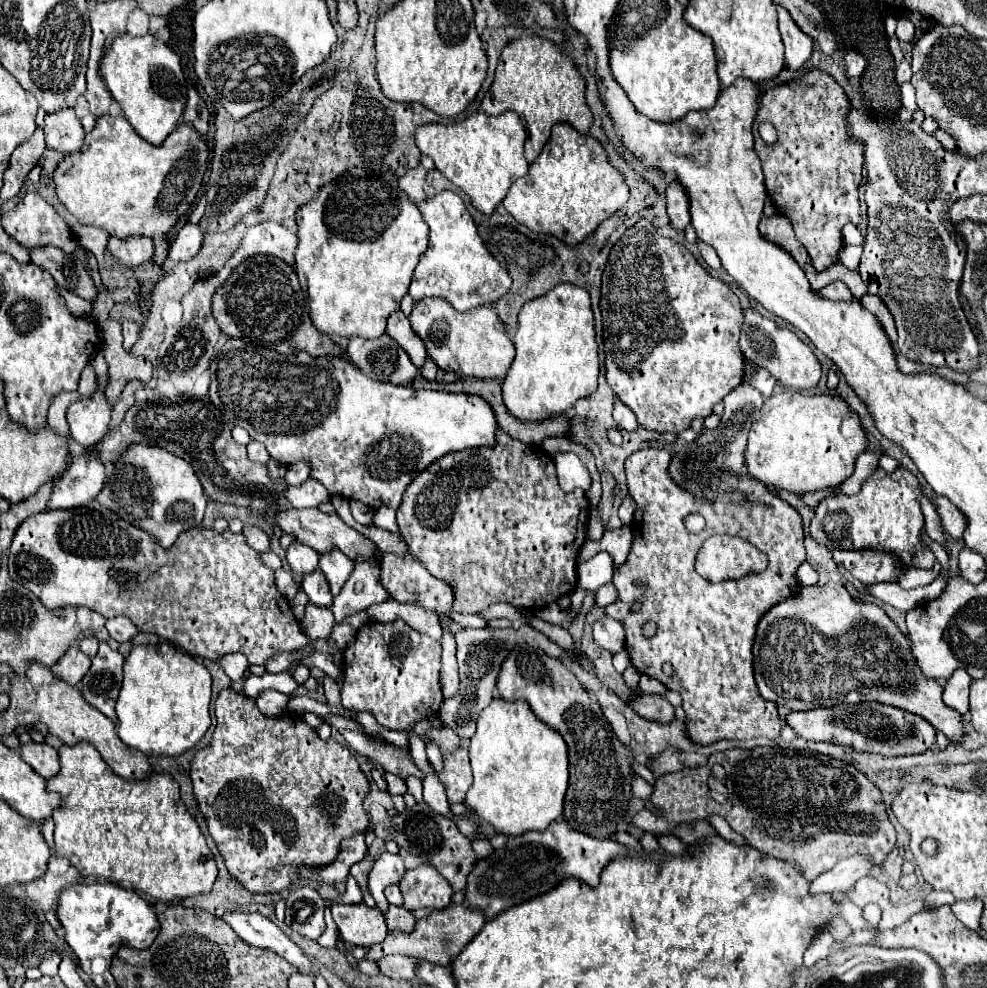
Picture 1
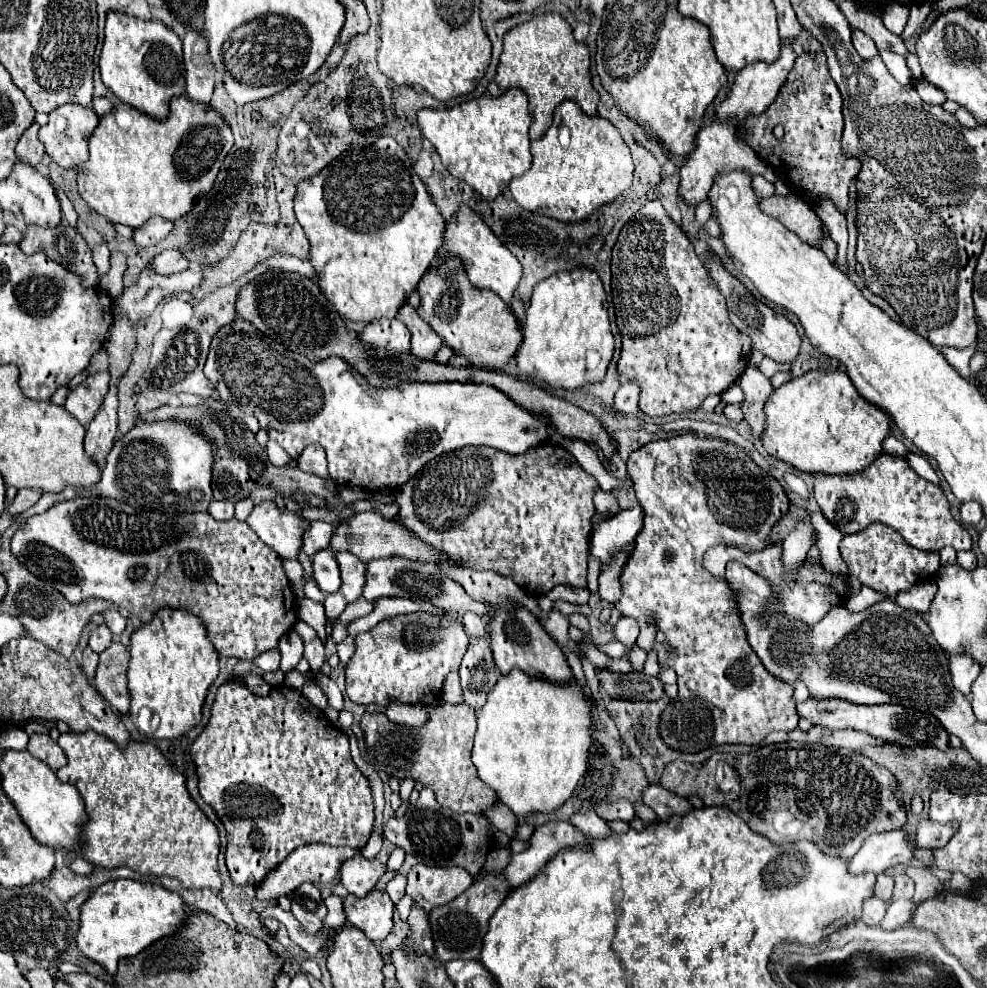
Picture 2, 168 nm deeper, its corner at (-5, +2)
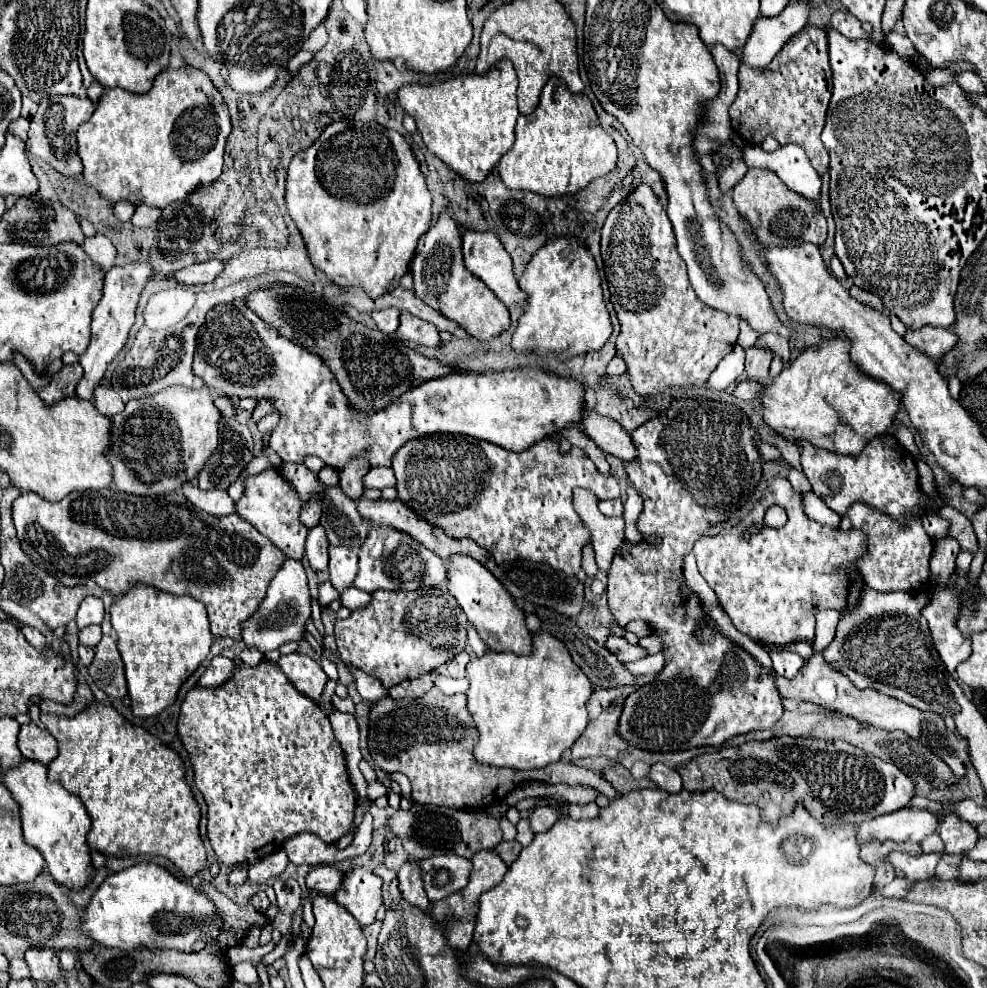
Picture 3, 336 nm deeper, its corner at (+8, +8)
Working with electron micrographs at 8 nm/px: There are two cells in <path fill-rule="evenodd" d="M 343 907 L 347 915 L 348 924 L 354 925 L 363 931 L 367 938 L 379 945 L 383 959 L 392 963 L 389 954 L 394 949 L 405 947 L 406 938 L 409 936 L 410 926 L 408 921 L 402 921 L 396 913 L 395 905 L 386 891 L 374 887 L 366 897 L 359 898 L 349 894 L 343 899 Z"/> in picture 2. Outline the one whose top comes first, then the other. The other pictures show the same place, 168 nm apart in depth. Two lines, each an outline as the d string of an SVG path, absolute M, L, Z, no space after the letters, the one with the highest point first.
M374 887L366 897L349 894L343 899L348 924L363 931L367 938L380 944L394 924L395 905L386 891Z
M397 913L394 914L393 928L389 935L380 941L379 948L382 953L383 959L388 963L392 963L392 958L389 954L394 949L405 947L406 938L408 938L410 926L408 921L402 921Z

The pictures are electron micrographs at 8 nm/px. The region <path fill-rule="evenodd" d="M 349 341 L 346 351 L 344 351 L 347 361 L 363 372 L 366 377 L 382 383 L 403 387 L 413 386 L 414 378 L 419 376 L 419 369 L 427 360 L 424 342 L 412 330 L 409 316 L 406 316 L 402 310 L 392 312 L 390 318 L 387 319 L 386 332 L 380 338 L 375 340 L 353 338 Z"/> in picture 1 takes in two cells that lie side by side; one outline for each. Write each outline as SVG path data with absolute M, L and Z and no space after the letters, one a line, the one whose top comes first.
M402 310L392 312L390 318L387 319L386 334L390 335L406 351L417 369L424 366L427 360L424 342L412 330L409 316L406 316Z
M386 332L375 340L353 338L344 351L347 361L366 377L382 383L413 386L419 369L408 354Z

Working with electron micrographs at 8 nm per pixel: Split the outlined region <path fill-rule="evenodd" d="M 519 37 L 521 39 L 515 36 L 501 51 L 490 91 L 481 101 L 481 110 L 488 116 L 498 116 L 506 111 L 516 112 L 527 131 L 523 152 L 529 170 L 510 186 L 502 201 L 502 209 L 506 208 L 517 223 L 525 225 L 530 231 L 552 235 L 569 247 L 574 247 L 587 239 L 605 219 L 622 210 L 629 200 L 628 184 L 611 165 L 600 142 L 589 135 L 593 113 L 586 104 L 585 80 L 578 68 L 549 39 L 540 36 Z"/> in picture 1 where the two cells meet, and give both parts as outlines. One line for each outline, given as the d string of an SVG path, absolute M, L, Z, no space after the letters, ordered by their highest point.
M515 36L501 51L490 91L481 101L481 110L488 116L498 116L506 111L517 113L527 131L523 152L531 164L551 137L554 125L568 124L581 135L587 135L593 125L593 113L586 104L585 80L571 59L549 39L519 37L521 39Z
M568 124L554 125L551 137L544 144L542 152L534 163L529 164L528 173L510 186L502 201L502 209L506 208L507 213L512 215L517 223L525 225L530 231L552 235L569 247L582 243L600 223L622 210L629 200L628 184L620 172L611 165L604 151L594 136L581 135Z

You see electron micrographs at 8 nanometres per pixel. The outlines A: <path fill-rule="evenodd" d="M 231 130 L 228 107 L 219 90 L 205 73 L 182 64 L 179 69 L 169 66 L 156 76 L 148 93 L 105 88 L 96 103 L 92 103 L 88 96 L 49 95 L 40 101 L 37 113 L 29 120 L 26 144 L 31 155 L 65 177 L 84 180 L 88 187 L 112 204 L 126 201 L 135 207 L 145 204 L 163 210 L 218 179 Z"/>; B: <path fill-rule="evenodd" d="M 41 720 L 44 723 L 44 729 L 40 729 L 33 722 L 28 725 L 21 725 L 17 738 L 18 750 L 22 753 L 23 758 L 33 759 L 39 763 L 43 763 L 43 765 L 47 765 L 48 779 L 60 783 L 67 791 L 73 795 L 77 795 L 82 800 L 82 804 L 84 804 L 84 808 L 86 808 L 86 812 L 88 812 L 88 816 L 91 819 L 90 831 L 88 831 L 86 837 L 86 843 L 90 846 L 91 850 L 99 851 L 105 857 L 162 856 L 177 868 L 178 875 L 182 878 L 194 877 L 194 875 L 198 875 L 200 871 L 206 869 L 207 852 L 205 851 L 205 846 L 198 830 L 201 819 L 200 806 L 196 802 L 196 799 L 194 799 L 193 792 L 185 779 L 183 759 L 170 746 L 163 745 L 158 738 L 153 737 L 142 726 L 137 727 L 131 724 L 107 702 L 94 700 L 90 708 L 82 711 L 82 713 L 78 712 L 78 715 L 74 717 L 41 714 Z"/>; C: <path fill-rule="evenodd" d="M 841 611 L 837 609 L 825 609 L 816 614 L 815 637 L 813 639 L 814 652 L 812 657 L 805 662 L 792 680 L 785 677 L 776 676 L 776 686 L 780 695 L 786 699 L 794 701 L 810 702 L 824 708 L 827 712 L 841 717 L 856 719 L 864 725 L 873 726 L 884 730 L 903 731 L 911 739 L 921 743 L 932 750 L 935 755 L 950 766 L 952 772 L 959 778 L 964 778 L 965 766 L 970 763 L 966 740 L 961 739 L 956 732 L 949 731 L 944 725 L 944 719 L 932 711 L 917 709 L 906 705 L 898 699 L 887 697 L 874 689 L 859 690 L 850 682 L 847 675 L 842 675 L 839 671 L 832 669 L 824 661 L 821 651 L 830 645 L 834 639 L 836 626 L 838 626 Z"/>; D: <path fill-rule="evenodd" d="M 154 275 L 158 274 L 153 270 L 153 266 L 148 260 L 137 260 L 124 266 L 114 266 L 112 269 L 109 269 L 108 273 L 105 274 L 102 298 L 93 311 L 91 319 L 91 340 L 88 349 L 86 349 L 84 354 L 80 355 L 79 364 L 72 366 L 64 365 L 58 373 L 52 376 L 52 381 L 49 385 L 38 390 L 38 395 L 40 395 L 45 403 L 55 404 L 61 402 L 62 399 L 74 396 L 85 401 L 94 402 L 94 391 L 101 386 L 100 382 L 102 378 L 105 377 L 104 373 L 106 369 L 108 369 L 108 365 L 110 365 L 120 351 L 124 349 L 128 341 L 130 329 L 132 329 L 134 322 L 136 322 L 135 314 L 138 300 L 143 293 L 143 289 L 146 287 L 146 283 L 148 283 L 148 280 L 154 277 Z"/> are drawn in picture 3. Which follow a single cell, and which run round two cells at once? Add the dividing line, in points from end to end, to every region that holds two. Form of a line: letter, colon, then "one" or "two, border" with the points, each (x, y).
A: two, border (95, 103), (92, 114), (78, 126), (75, 133), (76, 152), (82, 164), (81, 178)
B: two, border (45, 727), (56, 741), (57, 746), (57, 754), (46, 764)
C: one
D: two, border (79, 364), (83, 372), (75, 386), (74, 391), (76, 395)

